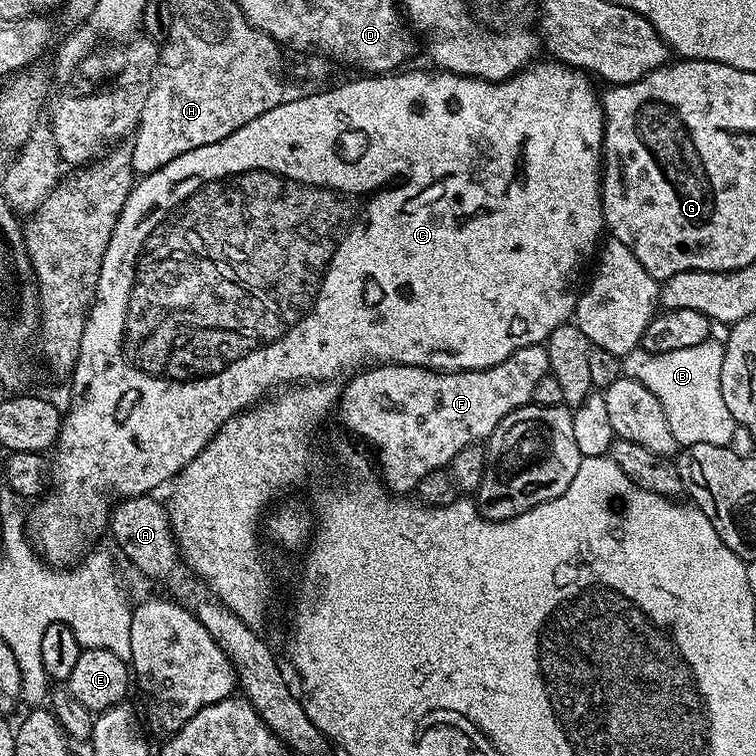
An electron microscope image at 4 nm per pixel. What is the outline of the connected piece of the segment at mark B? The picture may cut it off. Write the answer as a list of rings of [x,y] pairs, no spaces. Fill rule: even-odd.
[[[709,338],[706,342],[698,342],[698,346],[686,346],[686,350],[670,350],[662,354],[650,354],[645,348],[638,347],[627,352],[621,359],[621,373],[632,380],[642,382],[658,402],[662,402],[662,410],[666,410],[666,422],[670,422],[677,445],[705,444],[706,446],[729,447],[733,443],[738,425],[736,419],[726,410],[726,401],[722,399],[722,358],[724,344]]]

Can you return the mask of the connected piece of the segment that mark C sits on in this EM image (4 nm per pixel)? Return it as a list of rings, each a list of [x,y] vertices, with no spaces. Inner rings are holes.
[[[536,62],[527,68],[523,68],[522,71],[517,72],[515,76],[508,80],[497,81],[475,80],[473,76],[459,76],[453,72],[439,70],[431,70],[432,72],[404,72],[408,70],[400,70],[395,74],[368,74],[360,78],[364,80],[346,81],[341,88],[328,88],[325,92],[316,92],[313,96],[300,96],[297,100],[285,99],[283,104],[274,106],[274,110],[266,110],[266,114],[254,118],[254,122],[246,122],[246,126],[242,126],[234,134],[222,138],[222,142],[214,142],[210,146],[198,146],[198,150],[186,150],[186,154],[178,154],[178,158],[174,158],[174,162],[166,162],[166,166],[141,175],[133,183],[132,193],[126,198],[126,206],[122,206],[120,217],[114,226],[110,242],[106,246],[106,254],[102,258],[102,270],[98,278],[100,303],[88,309],[88,321],[82,334],[80,353],[76,359],[76,367],[70,373],[72,401],[68,404],[68,410],[66,408],[63,413],[60,436],[57,437],[54,451],[50,456],[51,487],[47,489],[43,499],[36,502],[41,502],[41,504],[34,505],[32,513],[27,513],[26,516],[26,531],[33,545],[47,563],[53,566],[68,566],[77,561],[85,551],[84,543],[88,540],[88,528],[92,532],[100,532],[103,528],[105,531],[109,527],[110,505],[113,503],[112,496],[116,496],[115,498],[147,496],[153,490],[156,490],[152,488],[160,488],[164,483],[167,485],[169,482],[175,481],[178,473],[207,446],[210,438],[214,438],[217,430],[230,418],[234,418],[237,412],[246,412],[249,408],[261,403],[267,397],[264,395],[267,394],[268,388],[276,388],[279,384],[296,386],[301,382],[332,382],[337,379],[336,375],[339,372],[344,372],[347,368],[352,368],[351,370],[359,369],[365,362],[405,364],[406,366],[418,366],[419,368],[433,368],[435,372],[482,370],[510,358],[510,354],[514,354],[519,348],[525,348],[531,344],[544,344],[548,336],[554,334],[554,330],[558,330],[558,326],[567,324],[573,319],[578,292],[577,289],[572,289],[572,279],[575,278],[576,271],[580,268],[580,259],[583,256],[590,255],[592,251],[592,255],[597,251],[598,245],[601,243],[600,231],[603,233],[606,228],[604,207],[600,201],[602,151],[604,148],[604,106],[598,92],[596,96],[596,88],[591,84],[593,81],[585,73],[569,68],[567,64],[557,62],[540,63]],[[236,168],[268,168],[268,172],[272,172],[272,184],[276,184],[276,188],[268,188],[268,176],[264,176],[264,180],[260,180],[260,172],[256,172],[256,252],[260,252],[260,236],[264,236],[264,252],[332,252],[332,276],[328,276],[328,284],[324,284],[324,296],[320,296],[320,304],[316,304],[316,312],[312,312],[312,316],[308,316],[308,320],[304,320],[304,324],[300,324],[300,328],[296,328],[296,332],[292,332],[292,336],[288,336],[288,340],[280,340],[280,344],[272,344],[272,348],[264,348],[264,352],[256,352],[256,356],[248,356],[248,360],[240,360],[240,364],[232,364],[232,368],[228,368],[228,372],[224,372],[224,376],[216,376],[216,380],[204,380],[204,384],[160,384],[160,380],[148,380],[148,376],[140,376],[140,372],[132,372],[132,368],[120,368],[120,324],[124,324],[124,300],[128,300],[128,284],[132,284],[132,256],[136,256],[136,248],[140,248],[140,240],[144,240],[144,236],[148,236],[148,228],[152,228],[152,224],[156,224],[156,220],[160,220],[160,216],[164,216],[164,212],[168,212],[168,204],[172,204],[172,200],[180,200],[180,196],[184,196],[184,192],[192,192],[192,188],[196,188],[196,184],[200,184],[200,180],[212,180],[212,176],[220,176],[220,172],[236,172]]]

